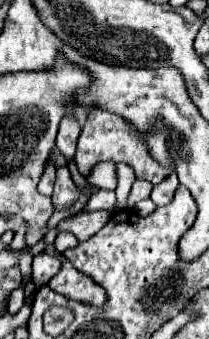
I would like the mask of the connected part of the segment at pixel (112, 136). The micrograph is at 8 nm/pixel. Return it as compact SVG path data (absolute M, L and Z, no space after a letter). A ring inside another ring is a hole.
M86 120L82 134L78 138L78 150L74 156L78 172L82 176L90 176L90 168L94 168L94 164L104 160L128 164L134 170L137 179L147 180L150 184L160 184L174 170L170 166L158 164L158 160L150 156L148 146L138 138L136 132L130 130L130 126L124 120Z

